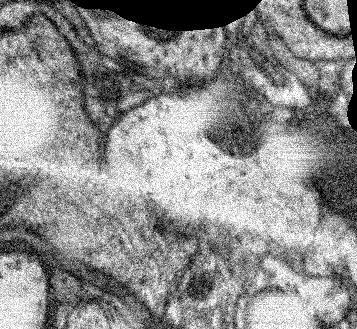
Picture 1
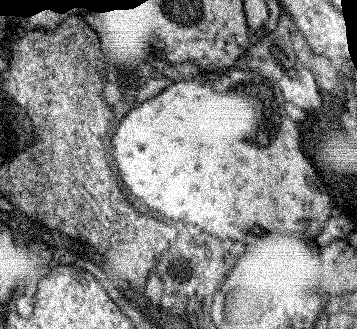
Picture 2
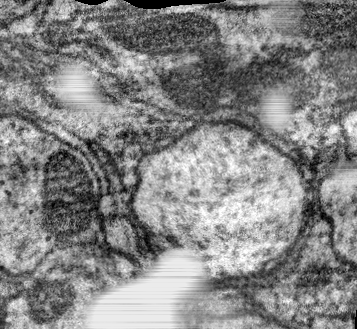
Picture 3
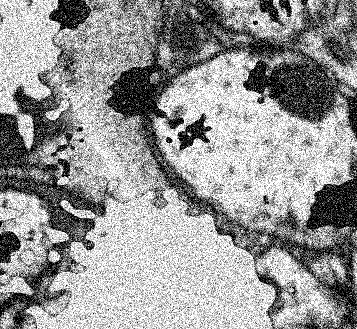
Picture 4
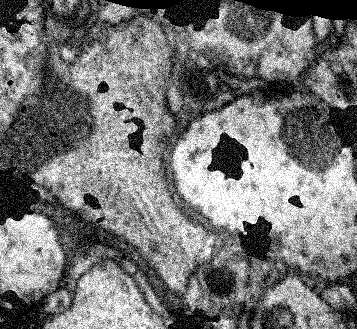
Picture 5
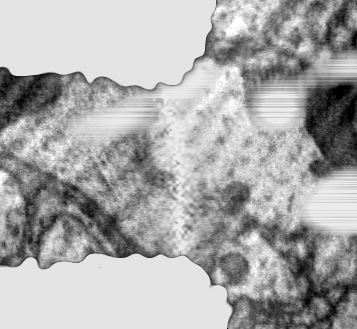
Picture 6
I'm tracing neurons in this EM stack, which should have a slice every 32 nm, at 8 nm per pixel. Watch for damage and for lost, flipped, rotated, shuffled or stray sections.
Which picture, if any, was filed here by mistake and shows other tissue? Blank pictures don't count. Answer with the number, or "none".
3

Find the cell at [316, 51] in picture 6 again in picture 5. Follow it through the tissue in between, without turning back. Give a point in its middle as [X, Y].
[335, 78]

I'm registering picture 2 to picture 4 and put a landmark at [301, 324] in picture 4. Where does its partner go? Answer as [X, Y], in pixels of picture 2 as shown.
[280, 325]

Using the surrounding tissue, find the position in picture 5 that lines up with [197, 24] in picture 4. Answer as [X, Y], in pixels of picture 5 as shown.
[206, 71]

